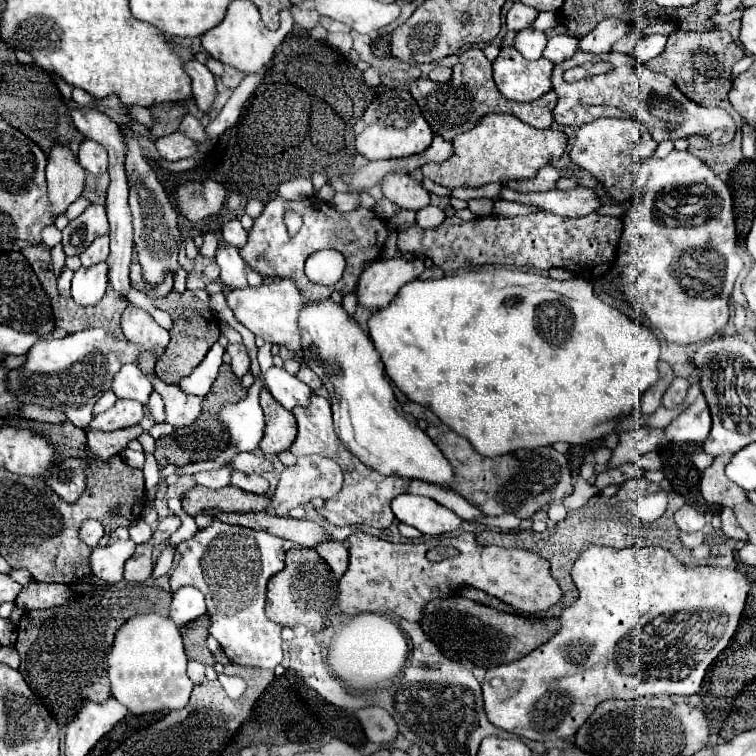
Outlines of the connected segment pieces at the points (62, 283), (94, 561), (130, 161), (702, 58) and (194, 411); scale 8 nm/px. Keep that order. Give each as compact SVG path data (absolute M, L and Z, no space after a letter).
M63 267L61 269L61 273L59 273L59 283L57 283L57 289L59 289L59 293L63 295L63 297L69 297L69 285L71 285L71 277L73 277L74 272L71 269L67 269L67 267Z
M119 539L107 547L95 547L91 553L91 569L93 575L107 581L117 583L123 579L123 565L135 553L135 543L131 539Z
M123 127L123 137L125 137L125 143L127 143L125 171L127 171L127 179L129 179L129 207L131 207L131 213L133 213L135 251L137 251L139 263L143 267L143 279L149 285L155 285L155 283L163 281L165 273L171 273L171 275L177 273L177 283L173 285L173 289L177 293L183 293L187 271L177 263L177 253L179 253L179 247L181 247L181 233L179 233L179 227L177 227L177 211L169 203L169 197L167 197L163 185L159 183L155 171L151 169L139 141L131 135L127 135L127 131L131 131L131 127Z
M677 29L677 33L669 35L665 51L659 57L655 57L653 61L649 61L647 67L651 71L665 73L667 77L671 77L673 83L677 85L677 89L685 97L689 97L693 103L703 105L703 107L721 107L721 109L730 111L738 128L735 136L741 135L742 138L741 127L746 121L731 107L731 103L727 101L727 93L731 89L731 79L733 79L731 69L743 55L745 53L733 41L729 31L709 29L705 33L691 33L691 31Z
M155 375L151 377L151 381L153 381L153 387L157 393L167 395L165 423L169 423L173 427L187 427L199 417L203 397L187 395L177 385L167 385L161 379L157 379Z

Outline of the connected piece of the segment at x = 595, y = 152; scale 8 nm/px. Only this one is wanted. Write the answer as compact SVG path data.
M595 119L577 129L575 143L569 151L571 163L591 173L617 203L625 203L633 195L635 173L627 173L633 165L649 159L655 153L657 141L635 119Z

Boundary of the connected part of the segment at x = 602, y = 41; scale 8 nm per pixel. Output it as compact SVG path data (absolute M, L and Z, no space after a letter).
M603 19L589 35L579 39L579 49L587 53L609 53L613 43L627 33L627 25L619 19Z

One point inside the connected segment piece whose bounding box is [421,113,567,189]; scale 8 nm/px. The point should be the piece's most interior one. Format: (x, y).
(501, 148)

